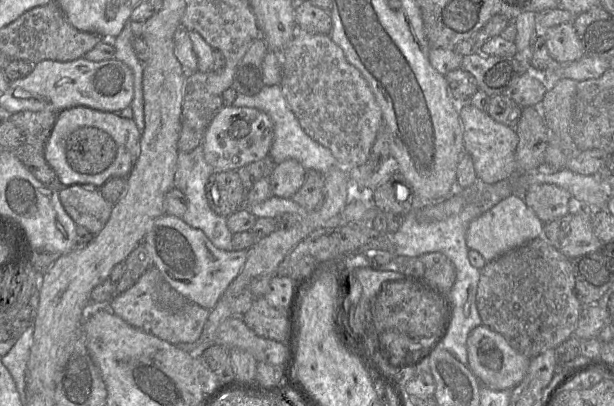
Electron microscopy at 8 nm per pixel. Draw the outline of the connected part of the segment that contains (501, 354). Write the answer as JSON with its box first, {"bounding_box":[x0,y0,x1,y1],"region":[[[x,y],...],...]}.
{"bounding_box":[467,324,530,390],"region":[[[481,324],[475,327],[467,338],[467,366],[482,386],[493,390],[512,390],[525,377],[530,359],[516,351],[505,337]]]}

